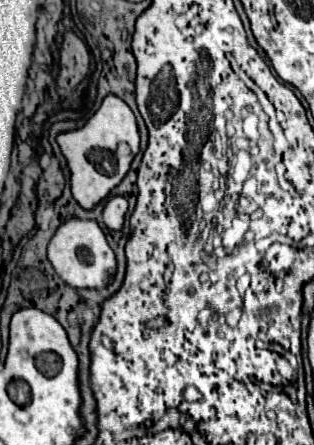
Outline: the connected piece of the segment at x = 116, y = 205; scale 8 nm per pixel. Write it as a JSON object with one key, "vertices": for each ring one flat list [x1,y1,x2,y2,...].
{"vertices":[[112,196,106,206,104,206,104,214,102,220,110,230,122,230,124,226,124,216,128,212,128,202,122,196]]}

